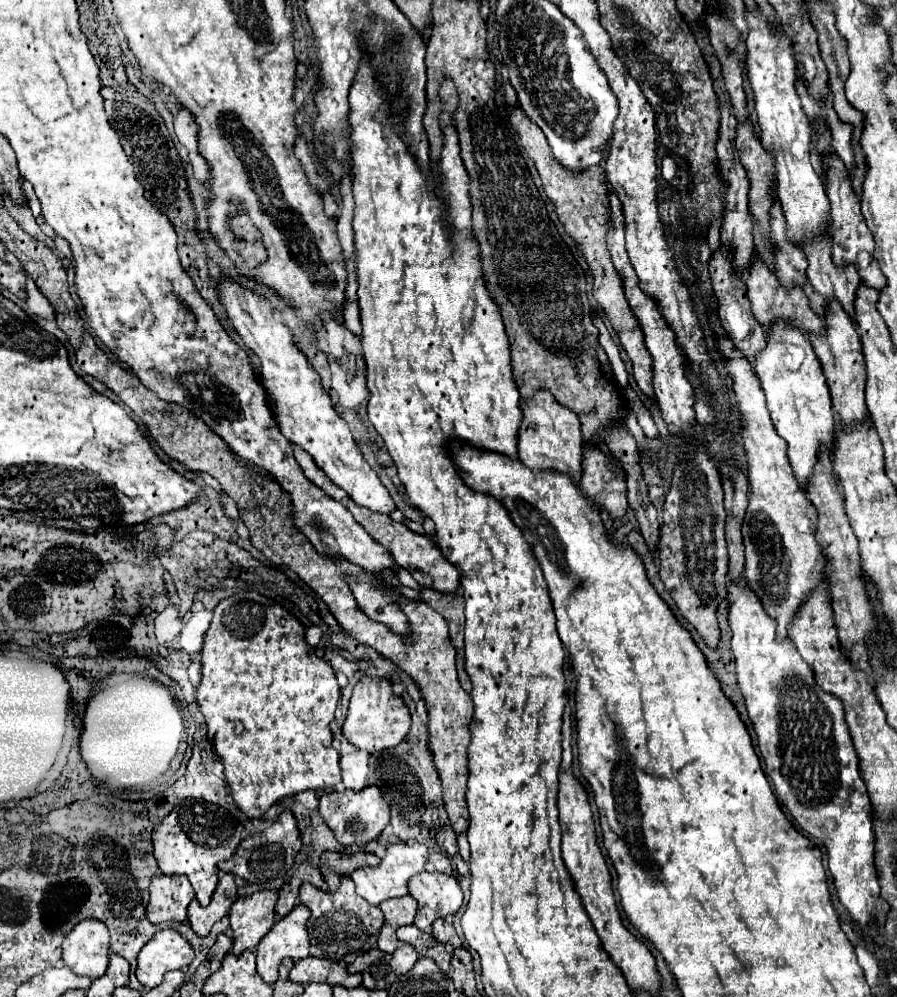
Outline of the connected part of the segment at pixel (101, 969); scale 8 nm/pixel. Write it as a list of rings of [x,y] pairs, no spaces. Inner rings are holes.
[[[86,918],[64,938],[64,964],[90,980],[100,978],[108,968],[110,934],[104,922]]]

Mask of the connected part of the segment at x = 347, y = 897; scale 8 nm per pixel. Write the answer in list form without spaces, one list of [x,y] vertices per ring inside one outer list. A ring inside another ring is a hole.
[[[350,876],[342,880],[336,892],[324,892],[324,890],[314,888],[312,884],[302,884],[300,904],[304,904],[312,912],[308,920],[310,956],[326,958],[336,964],[348,966],[358,956],[362,956],[364,952],[376,946],[378,932],[384,924],[384,914],[380,908],[374,908],[366,900],[360,900],[360,896],[356,896]]]

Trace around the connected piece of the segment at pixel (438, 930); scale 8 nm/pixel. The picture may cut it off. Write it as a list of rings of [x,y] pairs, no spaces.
[[[436,920],[434,924],[434,938],[442,944],[452,944],[454,948],[458,948],[462,942],[454,930],[454,926],[448,920]]]

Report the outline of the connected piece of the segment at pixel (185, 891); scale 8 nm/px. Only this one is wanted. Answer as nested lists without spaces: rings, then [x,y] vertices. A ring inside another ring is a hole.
[[[158,874],[150,884],[148,920],[152,924],[186,922],[186,910],[194,898],[192,884],[188,884],[186,876]]]

